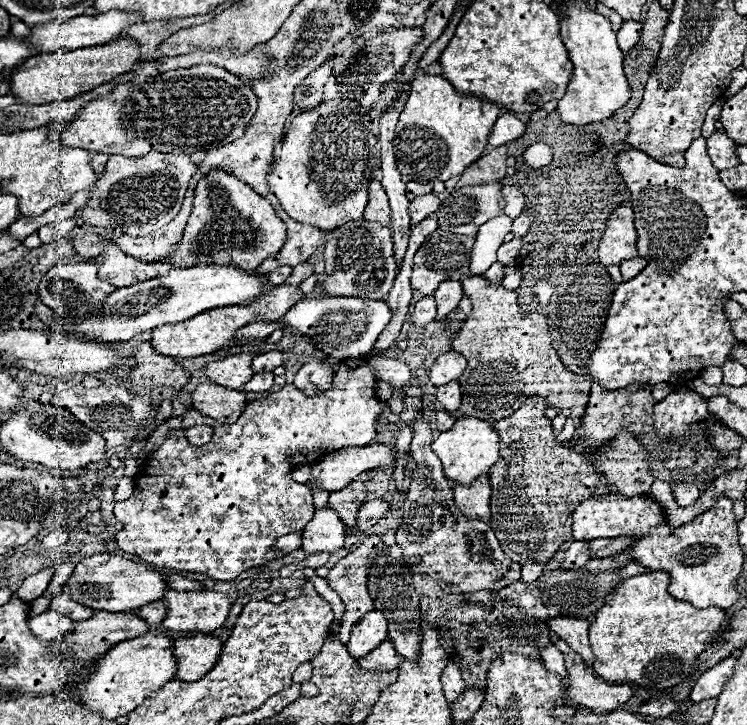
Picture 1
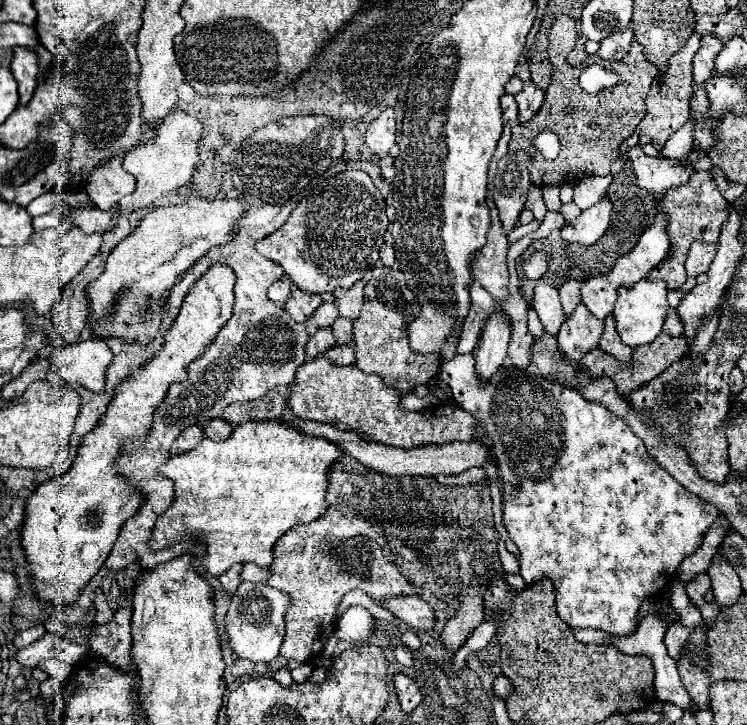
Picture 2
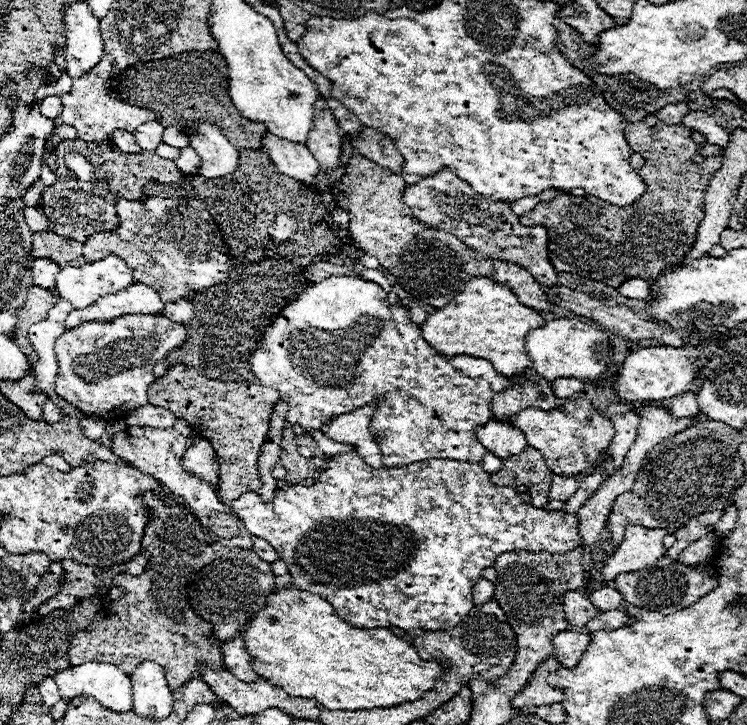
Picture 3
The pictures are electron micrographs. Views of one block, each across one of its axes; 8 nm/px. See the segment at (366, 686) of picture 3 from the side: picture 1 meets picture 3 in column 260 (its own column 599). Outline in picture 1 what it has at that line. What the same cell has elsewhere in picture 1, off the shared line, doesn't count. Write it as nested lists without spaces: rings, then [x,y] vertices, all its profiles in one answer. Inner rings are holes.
[[[650,572],[622,580],[604,600],[604,606],[596,612],[590,624],[590,646],[594,654],[594,670],[600,678],[612,684],[634,684],[648,690],[664,690],[680,684],[688,672],[692,672],[696,656],[710,648],[726,628],[726,614],[720,608],[694,608],[690,602],[676,600],[668,594],[670,576],[666,572]]]

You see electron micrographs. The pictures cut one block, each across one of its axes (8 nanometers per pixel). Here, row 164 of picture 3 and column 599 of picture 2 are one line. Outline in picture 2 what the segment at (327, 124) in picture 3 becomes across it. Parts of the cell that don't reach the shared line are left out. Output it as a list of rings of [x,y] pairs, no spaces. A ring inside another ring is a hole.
[[[580,304],[574,314],[562,324],[558,332],[558,350],[566,360],[580,360],[584,352],[598,346],[604,320],[596,320],[584,304]]]

